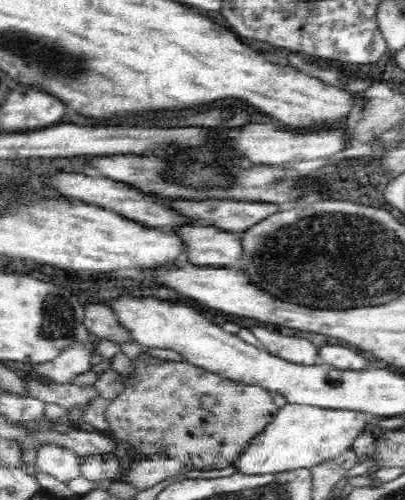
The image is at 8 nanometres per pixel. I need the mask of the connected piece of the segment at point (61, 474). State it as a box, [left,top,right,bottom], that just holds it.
[35,444,82,483]

